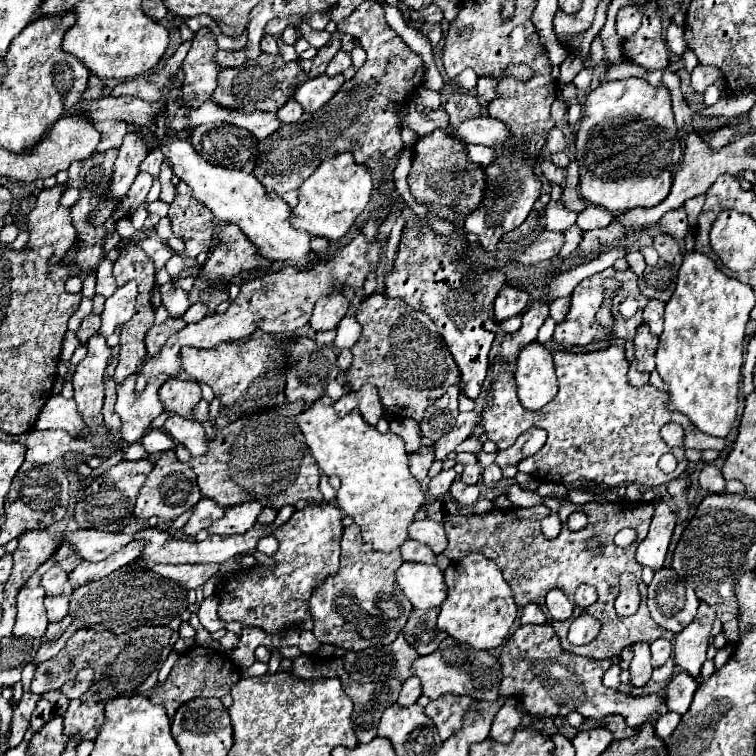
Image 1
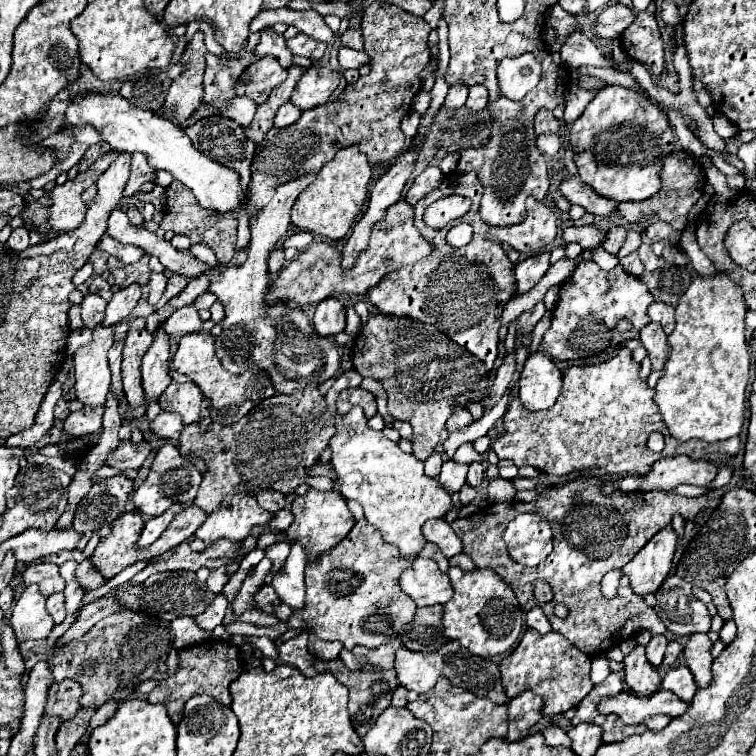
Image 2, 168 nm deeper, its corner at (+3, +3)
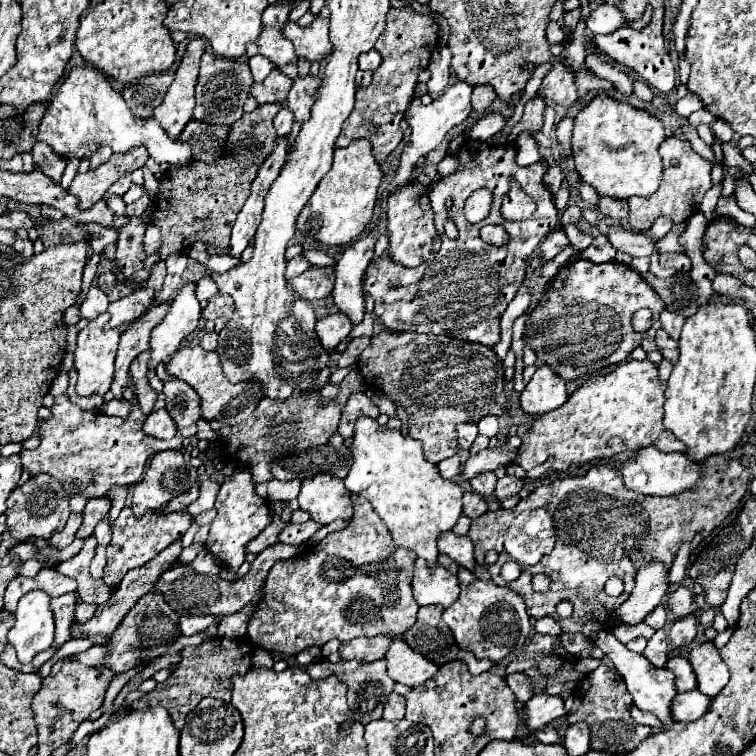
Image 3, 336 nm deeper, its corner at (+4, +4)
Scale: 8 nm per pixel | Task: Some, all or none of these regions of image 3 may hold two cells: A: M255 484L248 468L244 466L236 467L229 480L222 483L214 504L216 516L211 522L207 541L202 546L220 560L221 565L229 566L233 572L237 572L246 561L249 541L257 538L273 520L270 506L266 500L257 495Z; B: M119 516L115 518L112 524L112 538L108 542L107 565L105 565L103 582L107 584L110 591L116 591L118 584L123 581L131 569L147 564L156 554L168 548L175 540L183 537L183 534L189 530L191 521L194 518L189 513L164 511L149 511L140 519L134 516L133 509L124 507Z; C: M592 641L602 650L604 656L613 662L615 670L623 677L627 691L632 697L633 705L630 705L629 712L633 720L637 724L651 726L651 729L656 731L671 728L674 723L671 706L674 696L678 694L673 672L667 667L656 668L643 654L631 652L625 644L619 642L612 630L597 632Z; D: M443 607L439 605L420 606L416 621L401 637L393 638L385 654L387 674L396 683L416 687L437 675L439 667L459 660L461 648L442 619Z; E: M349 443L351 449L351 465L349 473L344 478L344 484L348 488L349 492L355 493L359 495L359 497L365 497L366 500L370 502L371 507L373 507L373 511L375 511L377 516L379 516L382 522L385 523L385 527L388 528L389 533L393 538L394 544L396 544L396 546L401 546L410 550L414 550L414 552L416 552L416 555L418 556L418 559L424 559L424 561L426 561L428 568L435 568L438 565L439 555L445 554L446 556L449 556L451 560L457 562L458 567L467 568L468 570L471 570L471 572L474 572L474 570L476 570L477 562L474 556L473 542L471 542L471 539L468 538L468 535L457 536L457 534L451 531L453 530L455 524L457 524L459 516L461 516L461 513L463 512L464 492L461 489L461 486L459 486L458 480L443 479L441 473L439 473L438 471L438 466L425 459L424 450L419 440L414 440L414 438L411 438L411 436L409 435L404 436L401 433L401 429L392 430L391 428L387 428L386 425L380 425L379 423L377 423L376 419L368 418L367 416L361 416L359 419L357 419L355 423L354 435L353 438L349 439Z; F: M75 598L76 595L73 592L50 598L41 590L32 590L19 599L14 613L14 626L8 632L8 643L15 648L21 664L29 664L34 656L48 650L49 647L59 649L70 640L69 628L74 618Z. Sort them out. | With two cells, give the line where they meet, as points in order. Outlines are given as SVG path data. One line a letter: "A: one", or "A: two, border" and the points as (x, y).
A: one
B: one
C: two, border (633, 705), (638, 709), (651, 712), (658, 718), (663, 727)
D: two, border (399, 637), (419, 652), (438, 667)
E: two, border (450, 531), (443, 531), (437, 537), (437, 548), (440, 553)
F: two, border (50, 598), (49, 606), (55, 627), (51, 646)

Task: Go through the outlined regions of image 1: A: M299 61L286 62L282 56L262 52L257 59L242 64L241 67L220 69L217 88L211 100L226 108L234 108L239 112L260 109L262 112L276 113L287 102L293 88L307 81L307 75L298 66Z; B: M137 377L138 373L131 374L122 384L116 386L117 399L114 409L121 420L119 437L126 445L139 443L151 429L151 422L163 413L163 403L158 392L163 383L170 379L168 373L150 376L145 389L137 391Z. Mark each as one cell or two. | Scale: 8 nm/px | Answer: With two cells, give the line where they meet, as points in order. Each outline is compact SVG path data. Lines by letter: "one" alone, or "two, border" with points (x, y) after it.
A: one
B: one

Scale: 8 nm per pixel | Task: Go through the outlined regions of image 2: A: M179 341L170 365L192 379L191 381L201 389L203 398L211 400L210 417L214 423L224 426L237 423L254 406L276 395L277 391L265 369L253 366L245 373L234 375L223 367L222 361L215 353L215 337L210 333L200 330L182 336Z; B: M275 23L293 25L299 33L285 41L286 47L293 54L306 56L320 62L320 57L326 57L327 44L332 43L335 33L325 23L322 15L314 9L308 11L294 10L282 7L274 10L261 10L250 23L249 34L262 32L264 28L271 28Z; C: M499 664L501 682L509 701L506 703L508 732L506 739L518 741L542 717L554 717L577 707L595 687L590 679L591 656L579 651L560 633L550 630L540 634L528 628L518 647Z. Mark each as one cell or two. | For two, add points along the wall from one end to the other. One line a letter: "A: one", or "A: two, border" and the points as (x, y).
A: one
B: two, border (299, 32), (304, 32), (317, 41), (326, 44)
C: two, border (509, 698), (523, 689), (531, 689), (541, 698), (540, 714), (542, 716)

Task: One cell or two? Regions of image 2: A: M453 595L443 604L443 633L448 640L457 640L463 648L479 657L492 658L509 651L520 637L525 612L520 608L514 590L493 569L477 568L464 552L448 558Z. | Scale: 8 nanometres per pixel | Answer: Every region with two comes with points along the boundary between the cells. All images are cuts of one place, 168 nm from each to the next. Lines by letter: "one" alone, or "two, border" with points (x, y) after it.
A: two, border (449, 566), (456, 565), (465, 570), (476, 568)

